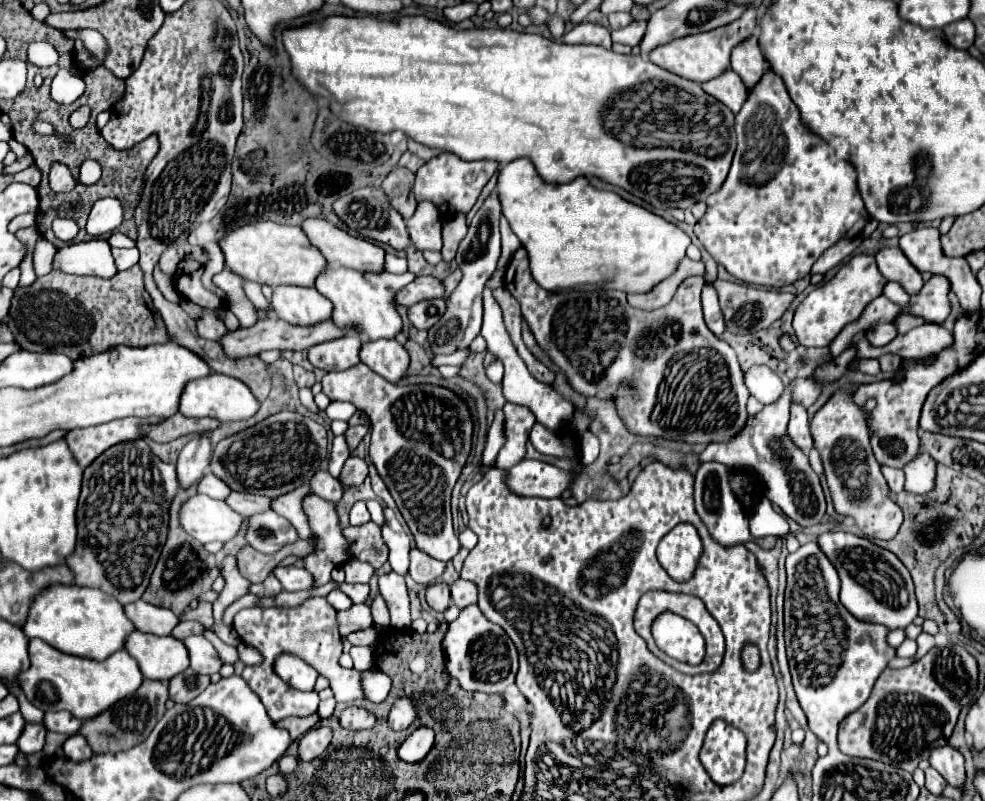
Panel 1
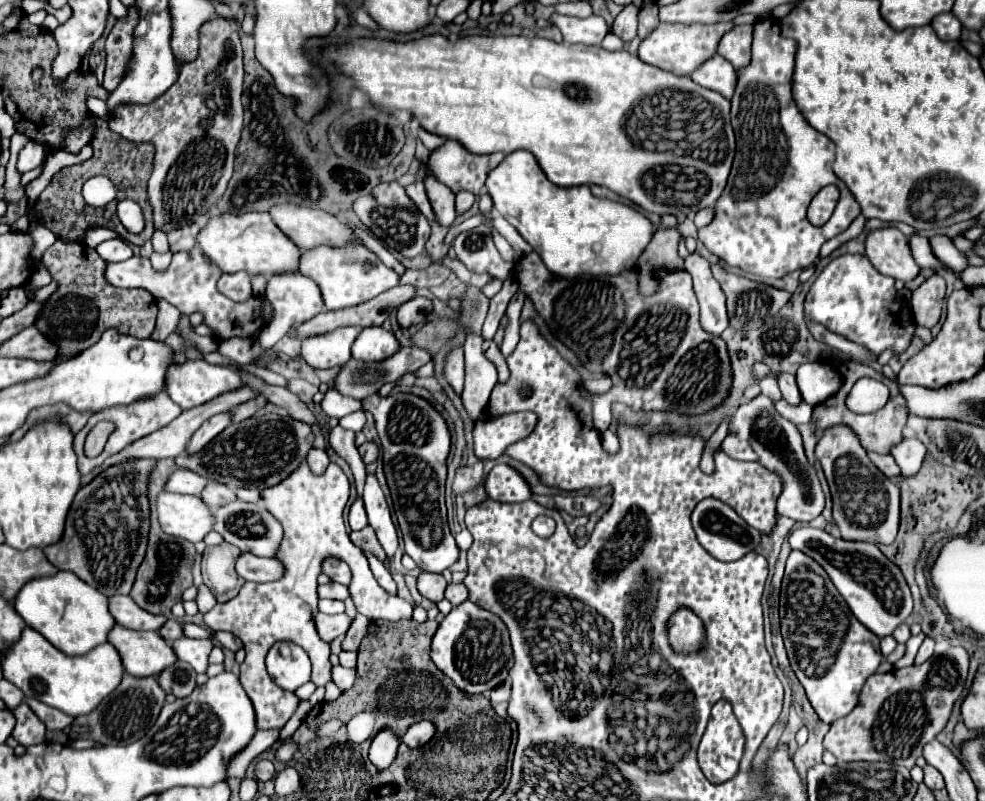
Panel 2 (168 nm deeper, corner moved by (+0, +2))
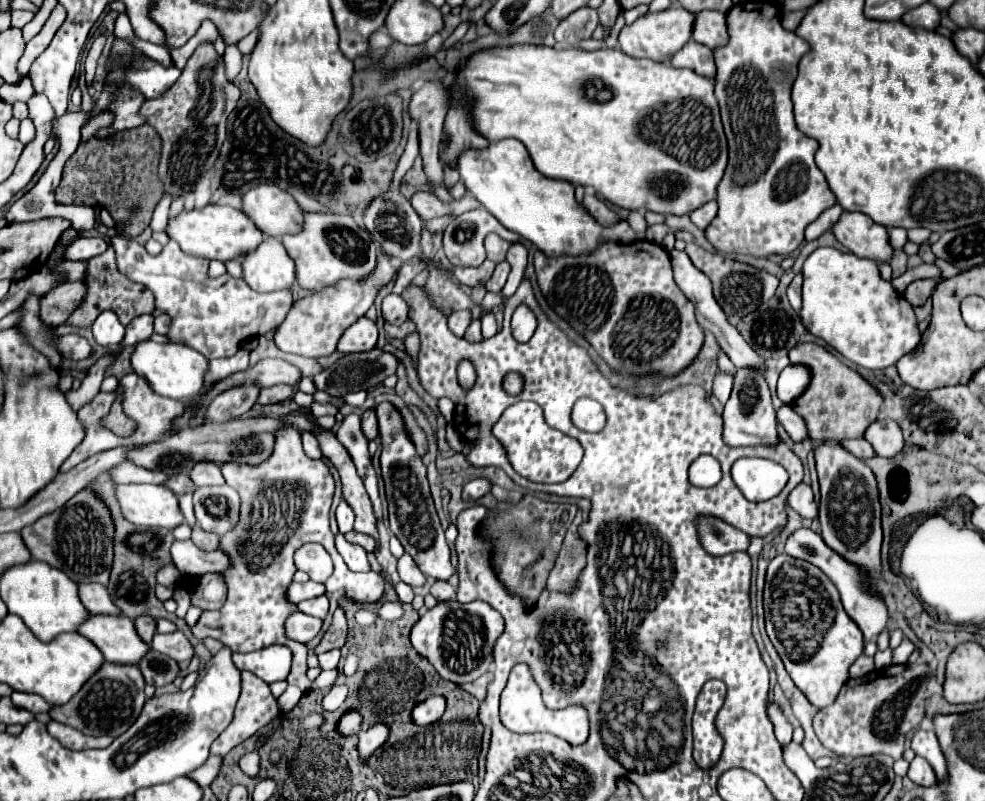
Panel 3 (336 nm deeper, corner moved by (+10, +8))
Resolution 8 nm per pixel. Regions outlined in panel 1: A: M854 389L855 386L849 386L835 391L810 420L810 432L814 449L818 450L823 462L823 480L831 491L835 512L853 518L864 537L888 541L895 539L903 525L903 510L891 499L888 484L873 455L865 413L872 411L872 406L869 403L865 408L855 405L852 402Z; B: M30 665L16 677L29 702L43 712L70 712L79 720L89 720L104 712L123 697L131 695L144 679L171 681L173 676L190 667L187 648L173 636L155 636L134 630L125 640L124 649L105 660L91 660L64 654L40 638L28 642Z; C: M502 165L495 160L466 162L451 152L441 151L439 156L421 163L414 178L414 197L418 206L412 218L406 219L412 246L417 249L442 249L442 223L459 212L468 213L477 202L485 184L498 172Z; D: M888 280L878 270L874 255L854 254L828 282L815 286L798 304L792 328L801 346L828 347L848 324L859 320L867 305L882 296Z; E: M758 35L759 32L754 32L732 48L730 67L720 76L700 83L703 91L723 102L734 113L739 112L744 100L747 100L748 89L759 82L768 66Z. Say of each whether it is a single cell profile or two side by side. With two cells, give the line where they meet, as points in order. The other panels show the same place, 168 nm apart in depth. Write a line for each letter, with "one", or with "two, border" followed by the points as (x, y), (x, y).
A: one
B: two, border (124, 648), (134, 659), (144, 678)
C: two, border (418, 202), (423, 199), (432, 200), (437, 205), (439, 215), (443, 219)
D: one
E: two, border (730, 66), (739, 78), (747, 89)

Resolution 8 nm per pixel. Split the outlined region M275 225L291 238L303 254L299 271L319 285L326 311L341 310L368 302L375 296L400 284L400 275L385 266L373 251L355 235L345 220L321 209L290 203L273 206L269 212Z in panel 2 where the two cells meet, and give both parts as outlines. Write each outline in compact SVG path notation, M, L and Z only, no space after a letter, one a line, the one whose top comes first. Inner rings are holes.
M280 203L273 206L269 212L275 225L291 238L301 251L311 250L316 246L344 247L352 243L362 243L355 235L352 228L345 223L345 220L337 219L333 214L321 209L306 208L290 203Z
M363 243L344 247L316 246L300 255L299 271L319 285L326 311L341 310L368 302L400 284L400 275L385 266Z

